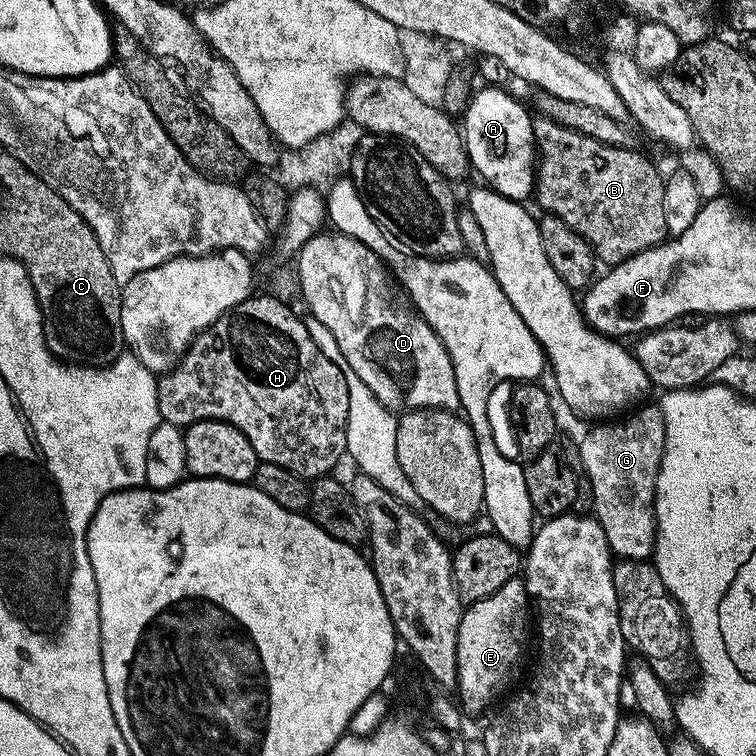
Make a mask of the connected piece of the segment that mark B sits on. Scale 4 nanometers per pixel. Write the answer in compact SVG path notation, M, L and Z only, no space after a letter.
M543 118L535 121L534 139L538 151L534 200L544 208L542 210L545 213L562 218L566 226L570 226L590 243L592 252L599 259L604 260L606 257L606 264L615 266L655 244L664 243L669 235L666 210L663 208L665 181L646 157L631 152L631 147L616 148L603 144L594 138L578 134L572 128L564 128L561 124Z

